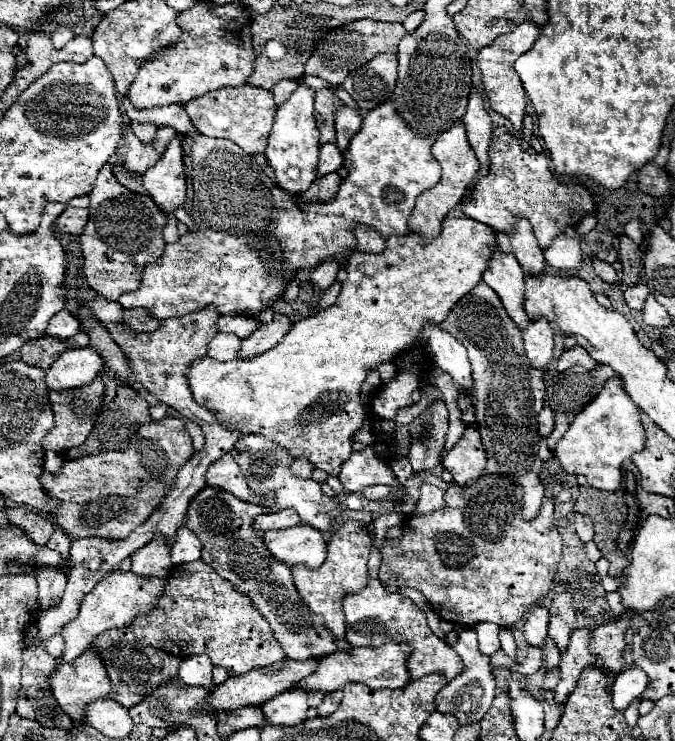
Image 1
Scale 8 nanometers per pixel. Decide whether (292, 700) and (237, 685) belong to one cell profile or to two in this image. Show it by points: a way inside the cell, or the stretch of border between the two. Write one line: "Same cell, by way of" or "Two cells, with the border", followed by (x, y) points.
Two cells, with the border (260, 707), (266, 700), (297, 686)

